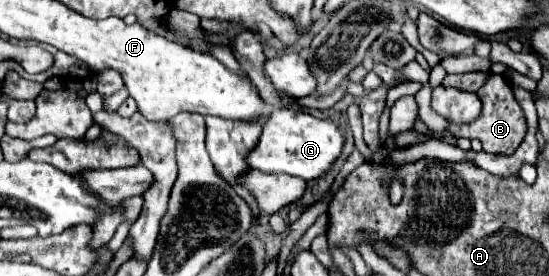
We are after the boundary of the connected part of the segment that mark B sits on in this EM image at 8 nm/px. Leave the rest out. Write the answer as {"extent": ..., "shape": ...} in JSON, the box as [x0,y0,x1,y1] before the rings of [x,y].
{"extent":[414,75,526,155],"shape":[[[492,75],[480,89],[478,89],[478,97],[482,99],[482,115],[472,121],[472,123],[466,123],[466,125],[454,125],[454,123],[448,123],[448,129],[446,129],[446,135],[436,135],[432,131],[426,129],[426,125],[418,119],[414,129],[416,131],[422,131],[422,133],[428,133],[436,139],[442,139],[446,143],[452,143],[454,145],[454,139],[456,137],[466,137],[466,139],[480,139],[482,145],[484,145],[484,151],[486,153],[502,153],[502,155],[512,155],[518,145],[522,143],[522,137],[526,135],[526,119],[524,119],[524,113],[522,109],[518,109],[518,103],[514,99],[514,93],[512,93],[512,87],[510,83],[504,79],[504,75]]]}

